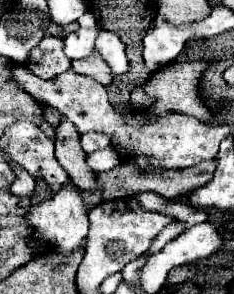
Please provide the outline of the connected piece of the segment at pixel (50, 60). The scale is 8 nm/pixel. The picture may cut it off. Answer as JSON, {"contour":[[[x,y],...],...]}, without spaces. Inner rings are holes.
{"contour":[[[44,37],[28,55],[24,63],[40,79],[52,79],[70,69],[70,59],[62,53],[60,37]]]}

